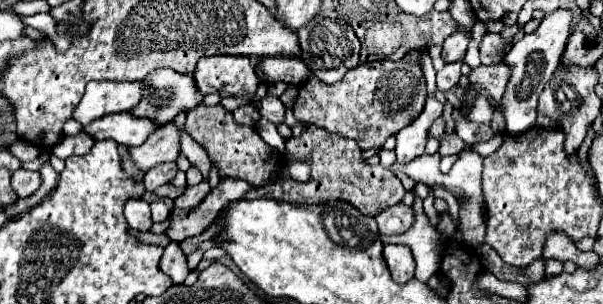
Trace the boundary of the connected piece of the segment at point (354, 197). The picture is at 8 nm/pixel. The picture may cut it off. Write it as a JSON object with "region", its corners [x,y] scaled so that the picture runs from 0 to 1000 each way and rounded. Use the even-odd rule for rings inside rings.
{"region":[[[517,411],[498,451],[481,451],[474,464],[474,503],[464,523],[468,576],[444,609],[425,615],[408,635],[408,655],[471,655],[481,668],[517,668],[517,661],[544,661],[544,655],[567,655],[594,681],[607,707],[624,707],[630,688],[657,674],[670,655],[673,622],[660,582],[640,549],[607,549],[597,510],[597,484],[590,464],[541,438],[537,424]],[[481,530],[498,530],[514,549],[514,589],[507,602],[491,595],[478,569]]]}

